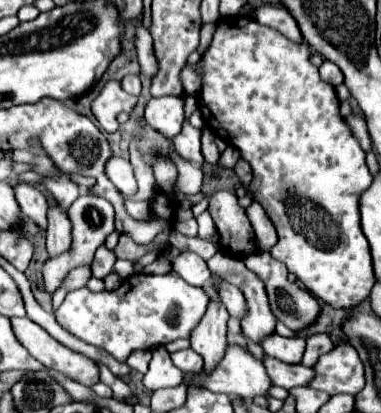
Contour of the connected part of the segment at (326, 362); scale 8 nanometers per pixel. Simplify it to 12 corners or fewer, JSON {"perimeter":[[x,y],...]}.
{"perimeter":[[343,341],[319,357],[311,389],[357,395],[363,363]]}

